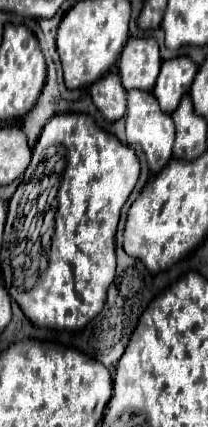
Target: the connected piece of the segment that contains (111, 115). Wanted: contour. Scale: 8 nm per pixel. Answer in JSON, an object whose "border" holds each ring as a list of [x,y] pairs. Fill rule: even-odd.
{"border":[[[109,72],[107,76],[103,76],[91,86],[93,104],[109,122],[115,122],[125,114],[125,108],[127,108],[125,96],[127,96],[127,90],[123,88],[119,74],[115,72]]]}

